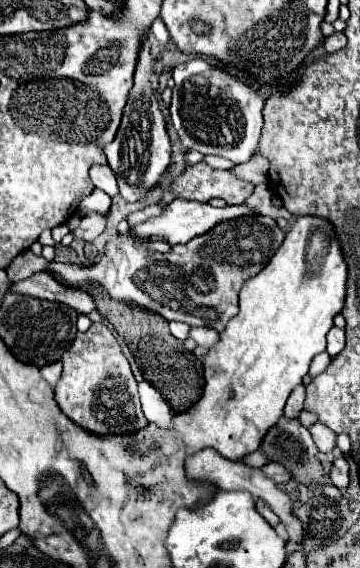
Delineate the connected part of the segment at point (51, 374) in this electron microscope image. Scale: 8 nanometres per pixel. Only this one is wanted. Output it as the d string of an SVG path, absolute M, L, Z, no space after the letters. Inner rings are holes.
M54 362L54 364L50 364L50 366L44 366L44 368L40 368L40 372L42 372L42 378L54 388L56 386L56 382L60 380L60 374L62 374L62 364L60 362Z

